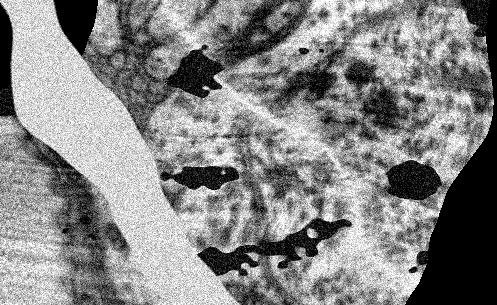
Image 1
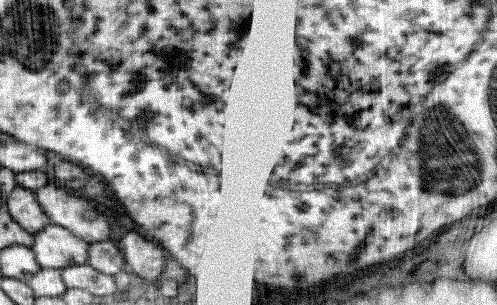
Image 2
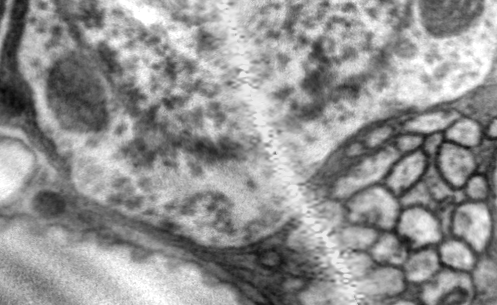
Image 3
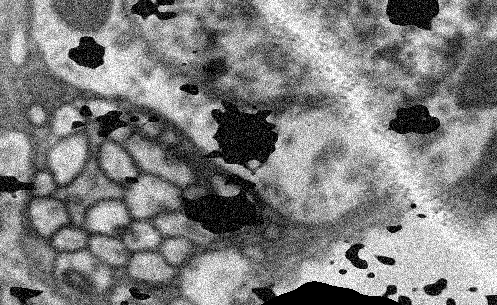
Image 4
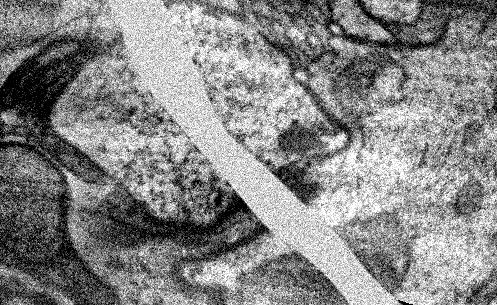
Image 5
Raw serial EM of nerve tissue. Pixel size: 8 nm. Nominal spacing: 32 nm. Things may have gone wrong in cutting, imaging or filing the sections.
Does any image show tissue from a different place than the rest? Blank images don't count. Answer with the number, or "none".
5

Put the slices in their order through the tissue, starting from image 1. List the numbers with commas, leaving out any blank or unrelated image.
1, 2, 4, 3

